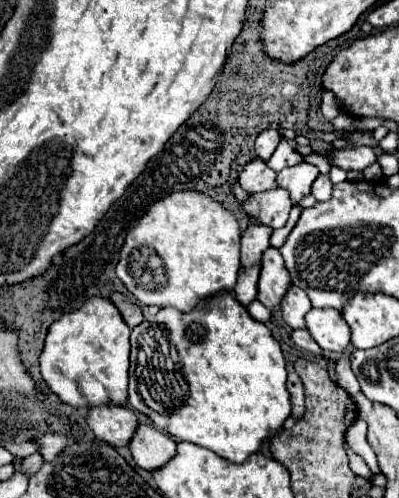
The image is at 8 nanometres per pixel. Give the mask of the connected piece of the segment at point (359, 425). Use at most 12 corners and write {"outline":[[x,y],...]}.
{"outline":[[361,418],[347,428],[349,446],[377,468],[375,454],[367,442],[367,424]]}

